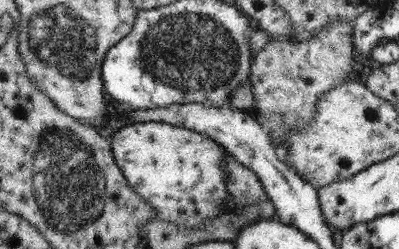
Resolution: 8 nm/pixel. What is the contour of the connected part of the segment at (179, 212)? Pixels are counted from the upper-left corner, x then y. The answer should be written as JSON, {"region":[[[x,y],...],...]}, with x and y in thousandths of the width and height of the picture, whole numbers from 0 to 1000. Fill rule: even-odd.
{"region":[[[343,490],[278,534],[278,618],[323,751],[388,847],[388,876],[474,920],[564,851],[549,827],[569,807],[554,663],[571,614],[524,546],[414,490]]]}

